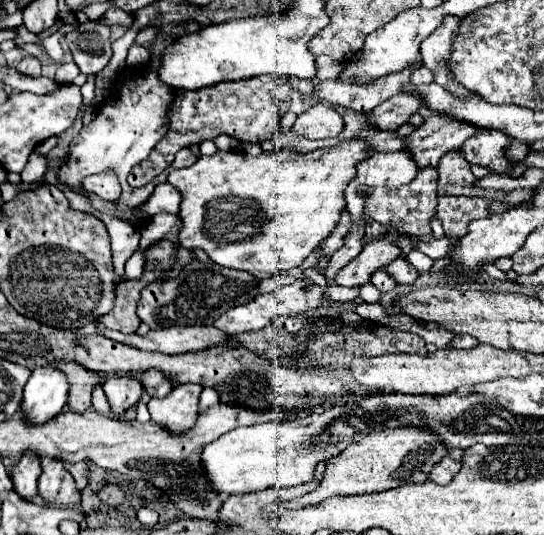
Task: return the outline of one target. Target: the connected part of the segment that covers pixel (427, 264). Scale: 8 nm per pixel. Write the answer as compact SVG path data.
M412 251L406 259L412 263L412 267L414 267L418 273L430 271L430 267L432 267L432 263L434 263L430 257L426 257L426 255L420 253L420 251Z

